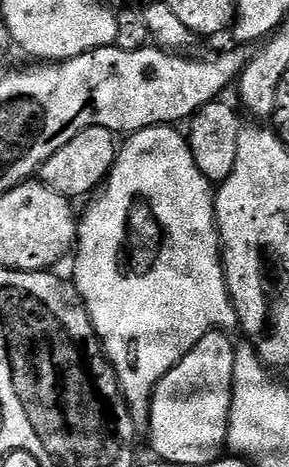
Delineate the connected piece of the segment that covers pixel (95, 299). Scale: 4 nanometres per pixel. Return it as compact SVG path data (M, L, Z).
M174 125L150 126L144 130L130 135L127 142L122 143L121 149L115 155L115 164L111 173L105 179L99 199L87 210L87 215L82 215L81 225L77 230L77 249L74 251L75 275L73 281L79 289L83 298L83 305L86 306L91 322L95 325L95 332L99 341L103 343L103 349L111 365L115 367L115 374L119 377L119 386L123 389L123 398L131 409L131 418L136 424L143 424L148 421L151 413L151 393L155 391L155 385L161 381L164 373L171 369L172 365L179 361L191 351L195 339L205 336L209 330L222 330L224 332L235 332L240 329L239 317L235 311L235 305L231 303L231 293L227 290L227 281L223 275L223 255L211 250L206 250L199 242L219 241L219 229L215 226L215 190L213 183L197 168L197 160L193 160L191 145L187 143L184 131Z

